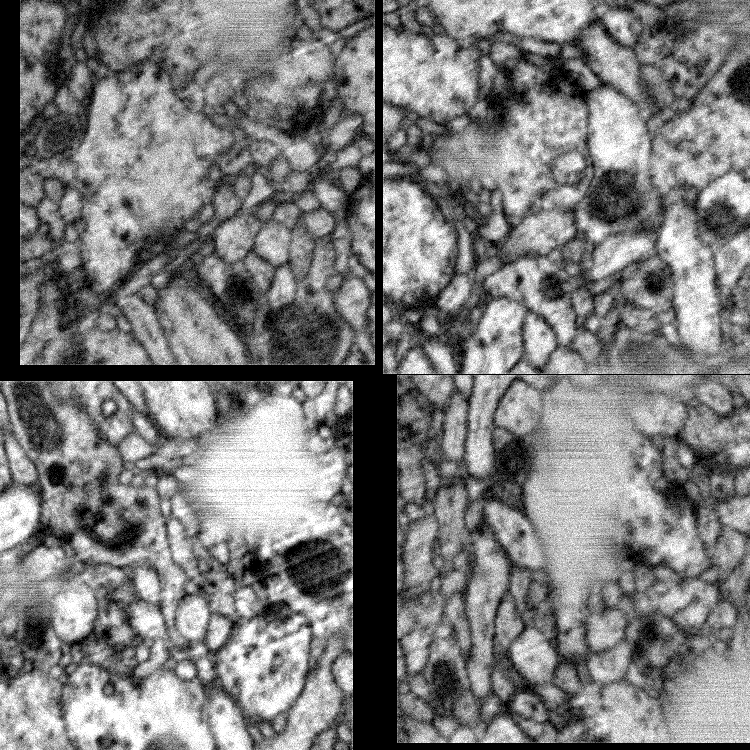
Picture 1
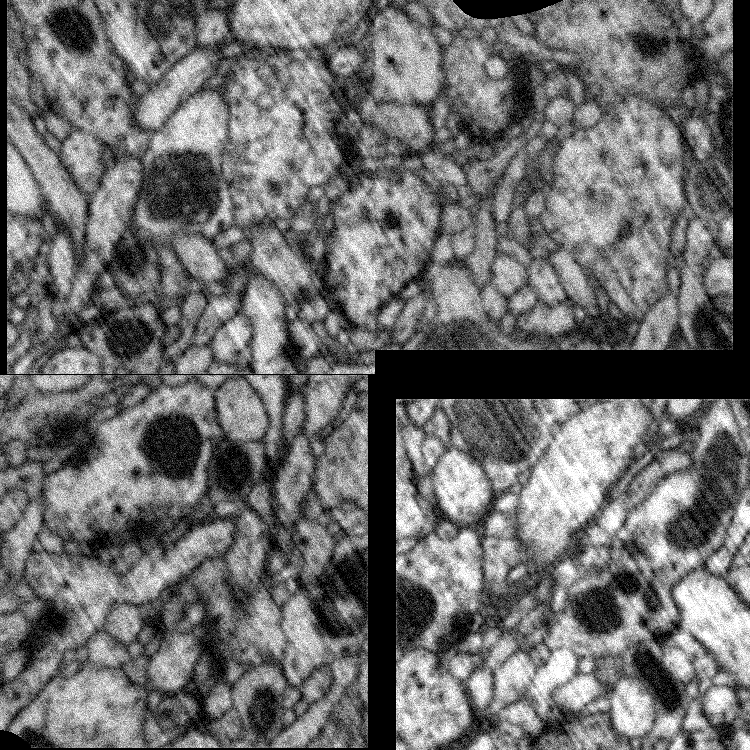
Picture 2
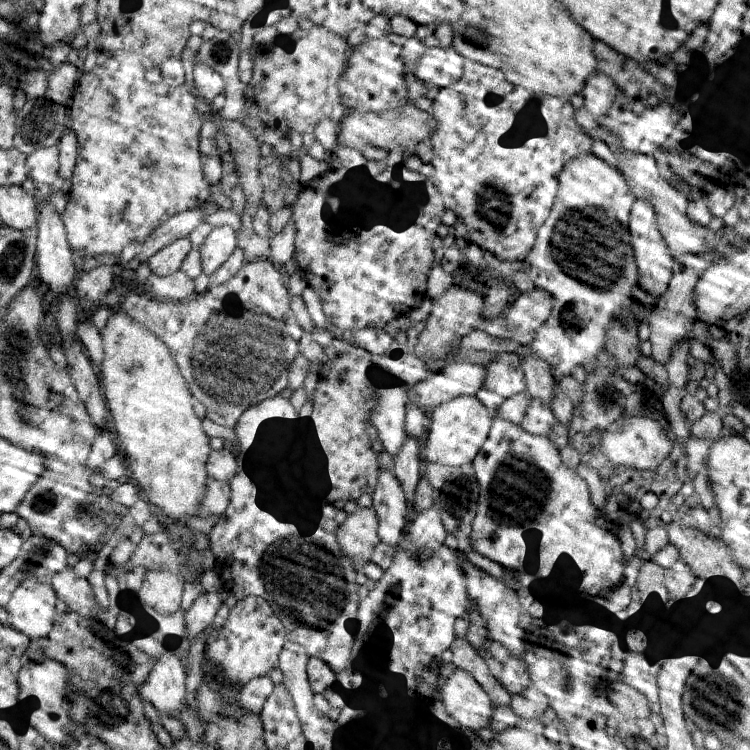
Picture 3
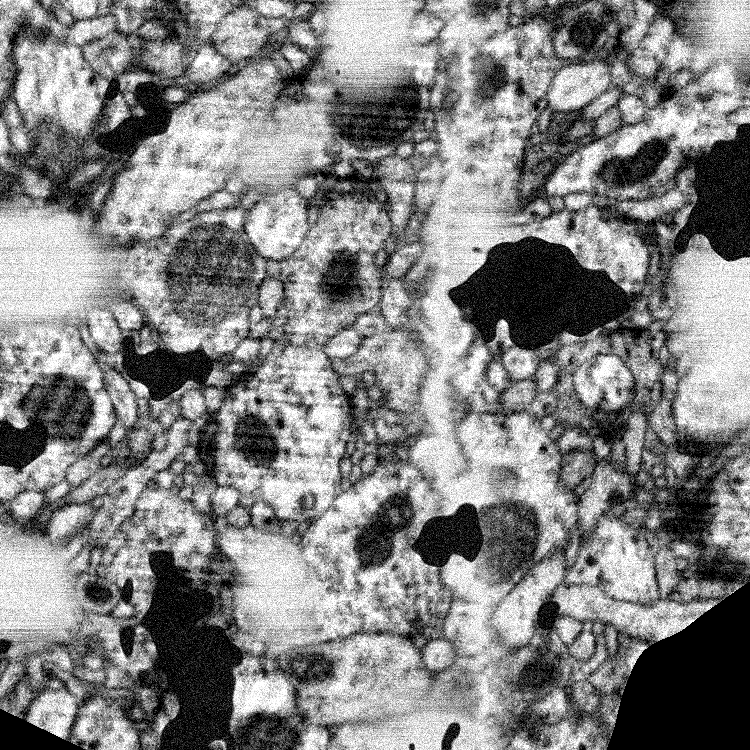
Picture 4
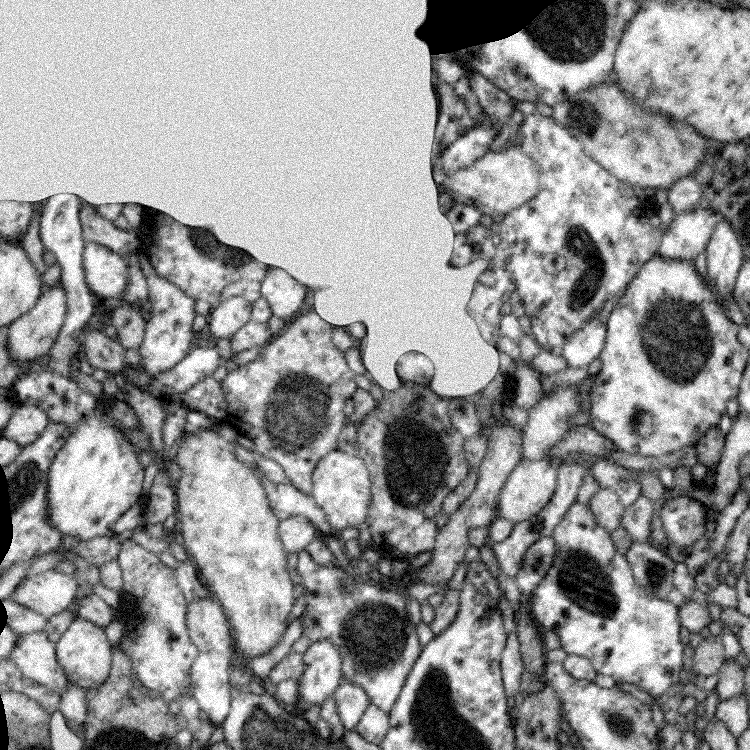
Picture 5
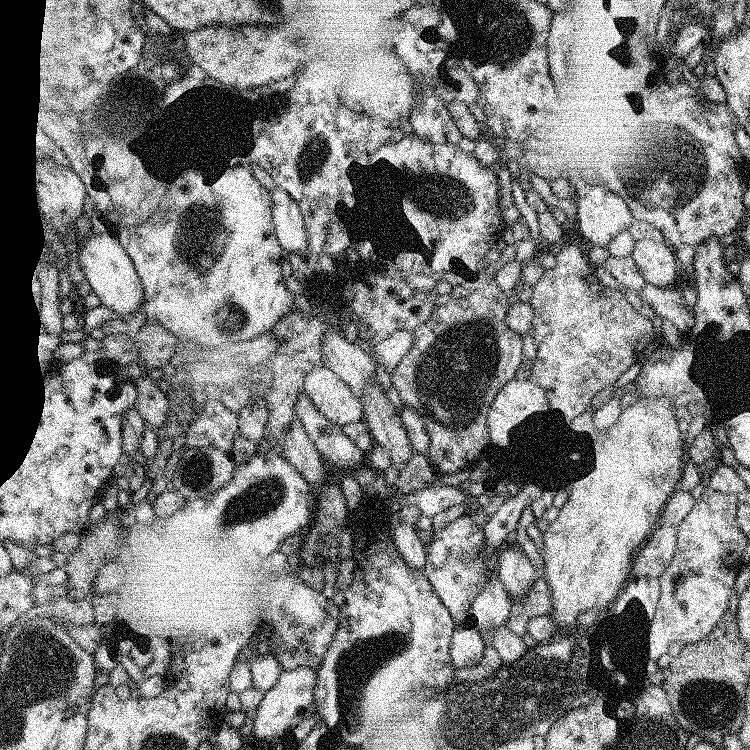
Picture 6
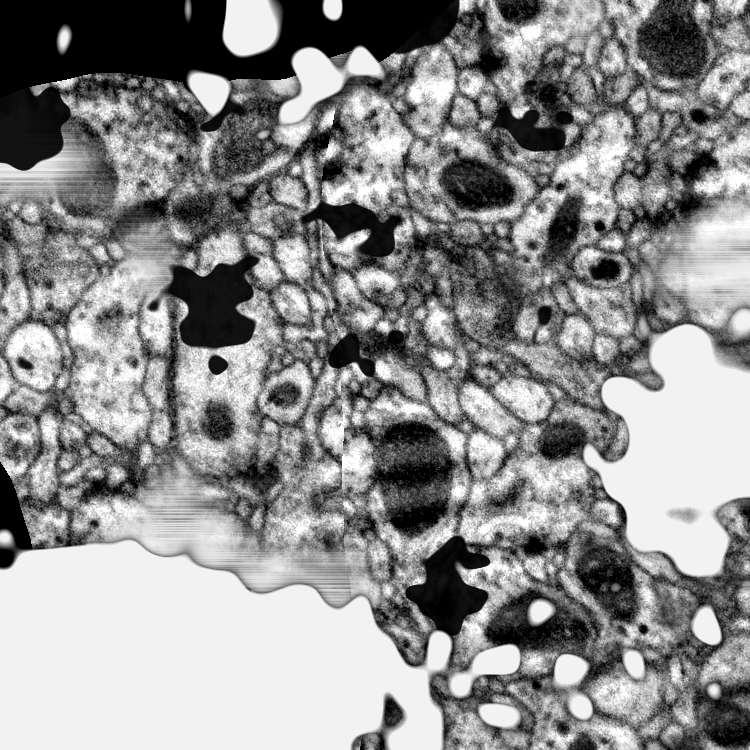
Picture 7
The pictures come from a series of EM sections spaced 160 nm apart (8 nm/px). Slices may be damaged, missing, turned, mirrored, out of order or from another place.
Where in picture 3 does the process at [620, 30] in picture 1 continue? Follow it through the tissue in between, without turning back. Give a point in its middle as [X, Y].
[600, 91]

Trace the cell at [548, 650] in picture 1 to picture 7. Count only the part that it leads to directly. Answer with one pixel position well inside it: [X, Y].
[429, 95]

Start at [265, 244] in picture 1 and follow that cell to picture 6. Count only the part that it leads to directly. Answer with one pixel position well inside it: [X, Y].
[600, 215]

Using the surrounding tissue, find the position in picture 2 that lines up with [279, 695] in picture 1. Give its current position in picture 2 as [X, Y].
[413, 748]

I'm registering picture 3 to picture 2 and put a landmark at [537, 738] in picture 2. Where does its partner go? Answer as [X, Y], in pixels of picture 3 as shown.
[121, 659]

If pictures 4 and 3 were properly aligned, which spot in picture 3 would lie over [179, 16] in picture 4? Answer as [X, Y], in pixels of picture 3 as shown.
[97, 572]

